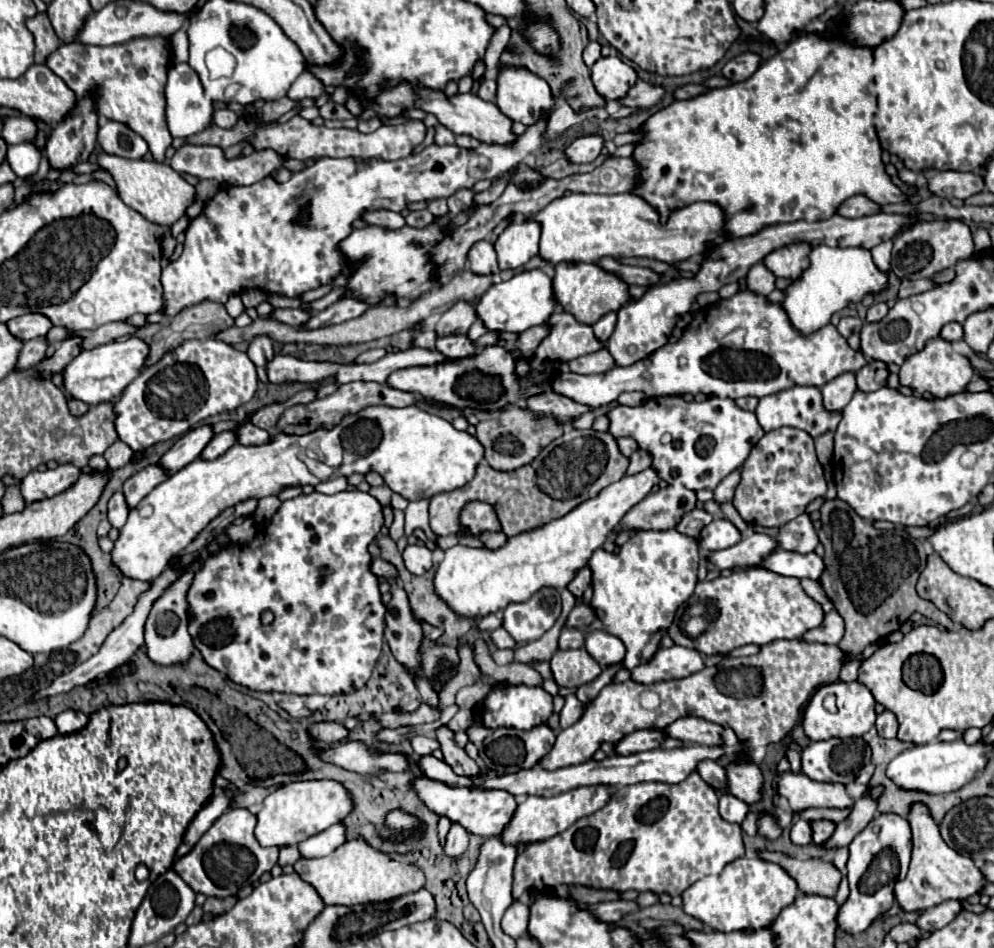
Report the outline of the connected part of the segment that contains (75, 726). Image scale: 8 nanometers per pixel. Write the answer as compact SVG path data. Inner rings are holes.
M67 709L67 711L63 711L63 713L59 713L55 717L55 725L57 725L61 735L75 733L75 731L79 731L79 729L83 729L87 725L87 715L83 715L81 711Z

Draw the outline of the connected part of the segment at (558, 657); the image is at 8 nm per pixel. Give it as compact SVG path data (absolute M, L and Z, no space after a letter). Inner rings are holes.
M585 649L557 651L551 659L555 681L565 689L577 689L585 683L595 681L601 675L601 667L587 655Z

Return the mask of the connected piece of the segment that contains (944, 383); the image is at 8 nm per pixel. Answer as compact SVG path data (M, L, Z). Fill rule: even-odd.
M941 337L931 339L923 351L911 355L901 365L901 371L899 371L899 383L903 387L909 387L909 389L913 389L917 393L931 393L933 397L939 397L939 399L961 393L971 379L973 379L973 369L971 369L969 359L955 353L951 343L947 343Z

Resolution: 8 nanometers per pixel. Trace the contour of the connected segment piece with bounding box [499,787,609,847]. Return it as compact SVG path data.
M579 787L575 791L559 793L553 797L531 797L529 795L525 801L521 801L517 805L511 821L499 835L499 841L503 845L511 845L511 847L527 847L537 841L547 841L547 839L563 833L567 827L571 827L581 817L595 813L599 807L603 807L603 803L607 803L607 799L609 799L607 787Z

